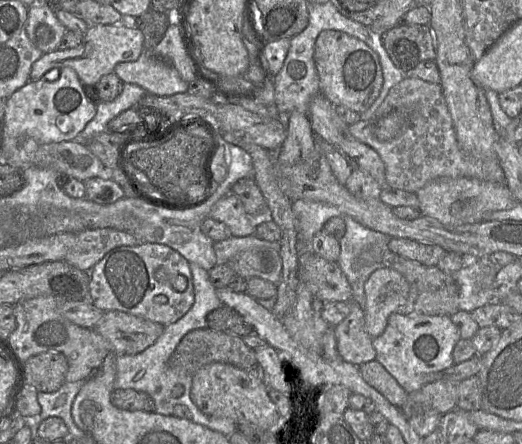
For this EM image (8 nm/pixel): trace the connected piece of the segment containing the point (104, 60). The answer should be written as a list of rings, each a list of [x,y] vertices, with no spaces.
[[[123,24],[89,25],[82,43],[75,48],[55,50],[44,53],[31,67],[30,81],[41,79],[55,68],[72,68],[81,84],[96,86],[102,76],[113,73],[118,63],[136,61],[144,49],[144,38],[139,28],[130,28]]]

